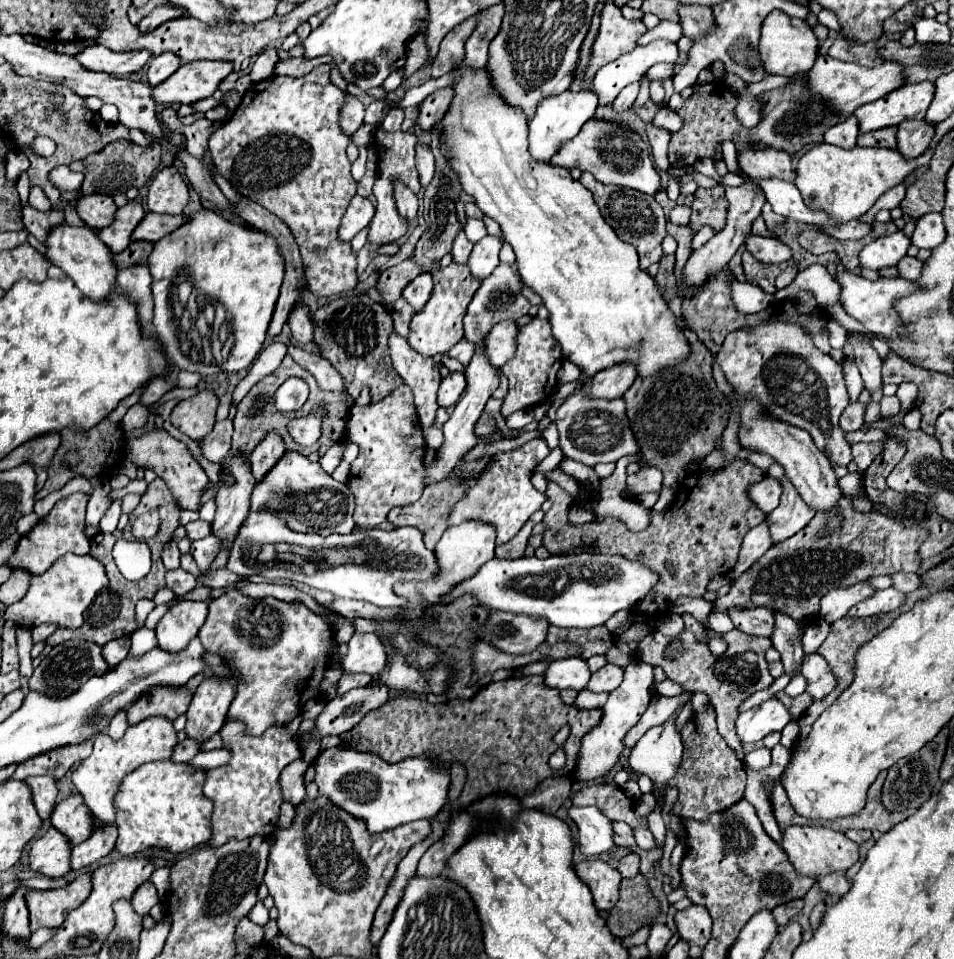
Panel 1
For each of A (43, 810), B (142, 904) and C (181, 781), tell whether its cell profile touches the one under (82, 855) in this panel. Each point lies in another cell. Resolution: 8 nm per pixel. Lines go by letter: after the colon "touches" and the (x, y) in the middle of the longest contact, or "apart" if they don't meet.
A: apart
B: apart
C: touches (116, 834)

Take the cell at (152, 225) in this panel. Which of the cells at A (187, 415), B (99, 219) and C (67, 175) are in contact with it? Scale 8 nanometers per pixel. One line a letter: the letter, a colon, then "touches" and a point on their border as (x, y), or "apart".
A: apart
B: apart
C: apart

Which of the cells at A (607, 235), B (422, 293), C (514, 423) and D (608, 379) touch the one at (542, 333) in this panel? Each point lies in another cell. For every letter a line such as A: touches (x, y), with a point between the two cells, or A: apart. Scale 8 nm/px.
A: touches (555, 338)
B: apart
C: touches (519, 410)
D: apart

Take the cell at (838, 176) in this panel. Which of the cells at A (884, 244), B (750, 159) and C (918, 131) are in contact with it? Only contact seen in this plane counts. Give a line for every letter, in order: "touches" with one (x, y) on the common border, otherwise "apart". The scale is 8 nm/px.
A: apart
B: touches (795, 175)
C: touches (905, 158)

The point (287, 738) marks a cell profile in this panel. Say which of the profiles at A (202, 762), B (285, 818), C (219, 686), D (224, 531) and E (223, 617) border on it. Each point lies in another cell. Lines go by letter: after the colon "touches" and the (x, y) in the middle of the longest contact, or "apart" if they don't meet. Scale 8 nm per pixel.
A: touches (226, 762)
B: touches (279, 813)
C: touches (222, 726)
D: apart
E: touches (252, 734)

